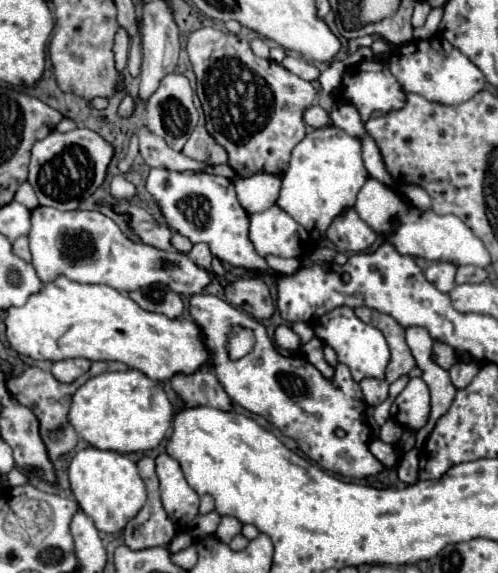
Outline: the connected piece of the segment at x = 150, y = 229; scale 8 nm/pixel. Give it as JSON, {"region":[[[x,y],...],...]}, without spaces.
{"region":[[[117,202],[115,210],[131,214],[131,228],[141,238],[141,242],[155,246],[155,248],[161,248],[161,250],[171,248],[173,234],[169,230],[169,226],[165,222],[157,222],[145,208],[139,208],[139,206],[129,204],[129,202]]]}

